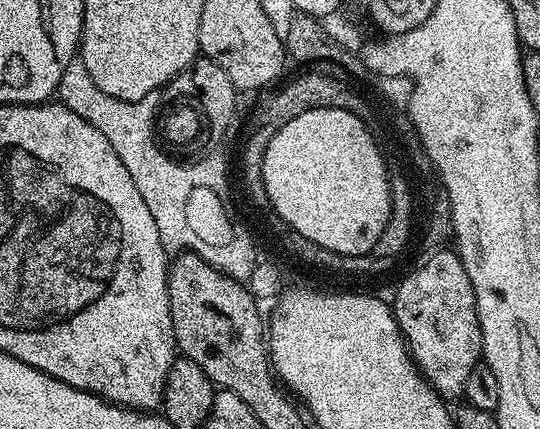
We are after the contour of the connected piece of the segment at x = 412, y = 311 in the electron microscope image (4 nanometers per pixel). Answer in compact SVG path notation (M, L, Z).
M436 249L432 256L425 261L421 267L416 267L404 280L400 283L400 288L396 291L396 300L391 300L390 306L392 314L396 317L396 323L400 327L400 332L404 335L404 342L408 345L408 354L416 363L416 367L420 370L421 375L427 379L436 392L445 400L453 401L452 399L460 399L464 394L464 386L469 380L470 373L473 372L474 367L481 362L482 352L484 350L484 342L482 341L482 329L478 321L478 309L476 308L476 298L474 297L474 285L470 281L470 277L466 273L466 265L462 265L459 254L452 249Z

